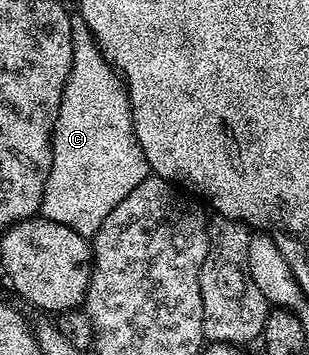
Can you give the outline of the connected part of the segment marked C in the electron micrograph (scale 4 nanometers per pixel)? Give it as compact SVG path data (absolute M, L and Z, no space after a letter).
M74 23L71 74L53 127L53 157L40 215L92 238L113 207L148 175L149 164L133 133L129 93L113 65L98 50L88 26Z

